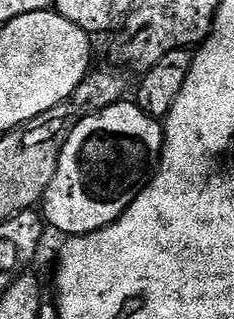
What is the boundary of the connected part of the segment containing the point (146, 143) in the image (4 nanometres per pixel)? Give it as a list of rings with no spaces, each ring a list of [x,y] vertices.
[[[135,101],[127,102],[114,103],[79,120],[67,133],[57,161],[57,173],[53,173],[41,200],[41,215],[46,226],[56,227],[63,237],[88,235],[117,222],[124,209],[135,200],[140,187],[147,182],[163,154],[164,124],[158,118],[148,116]]]

